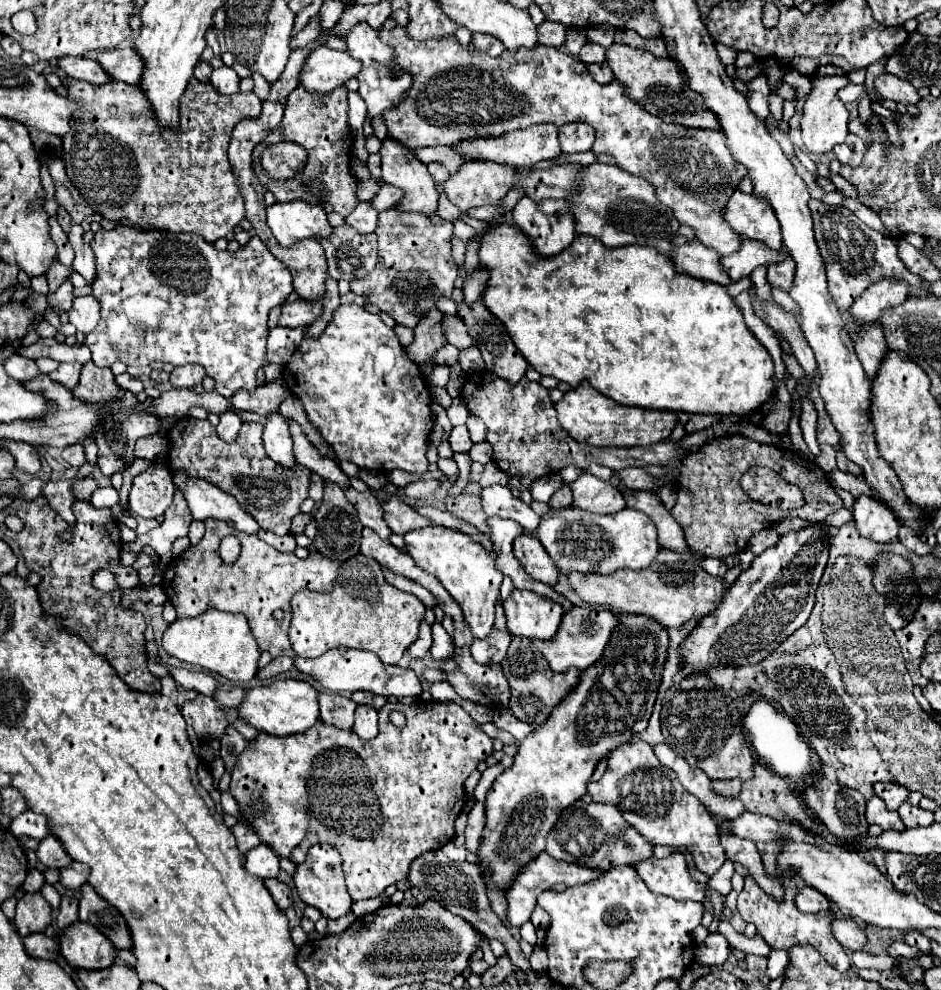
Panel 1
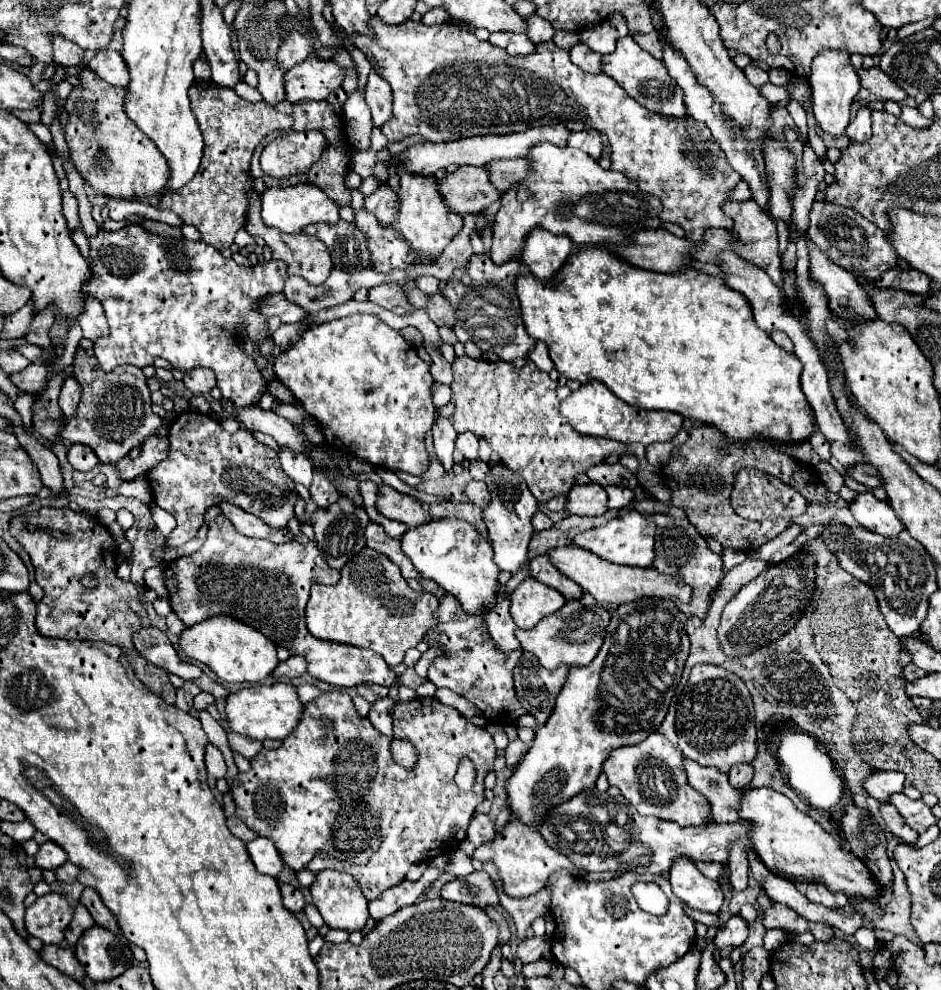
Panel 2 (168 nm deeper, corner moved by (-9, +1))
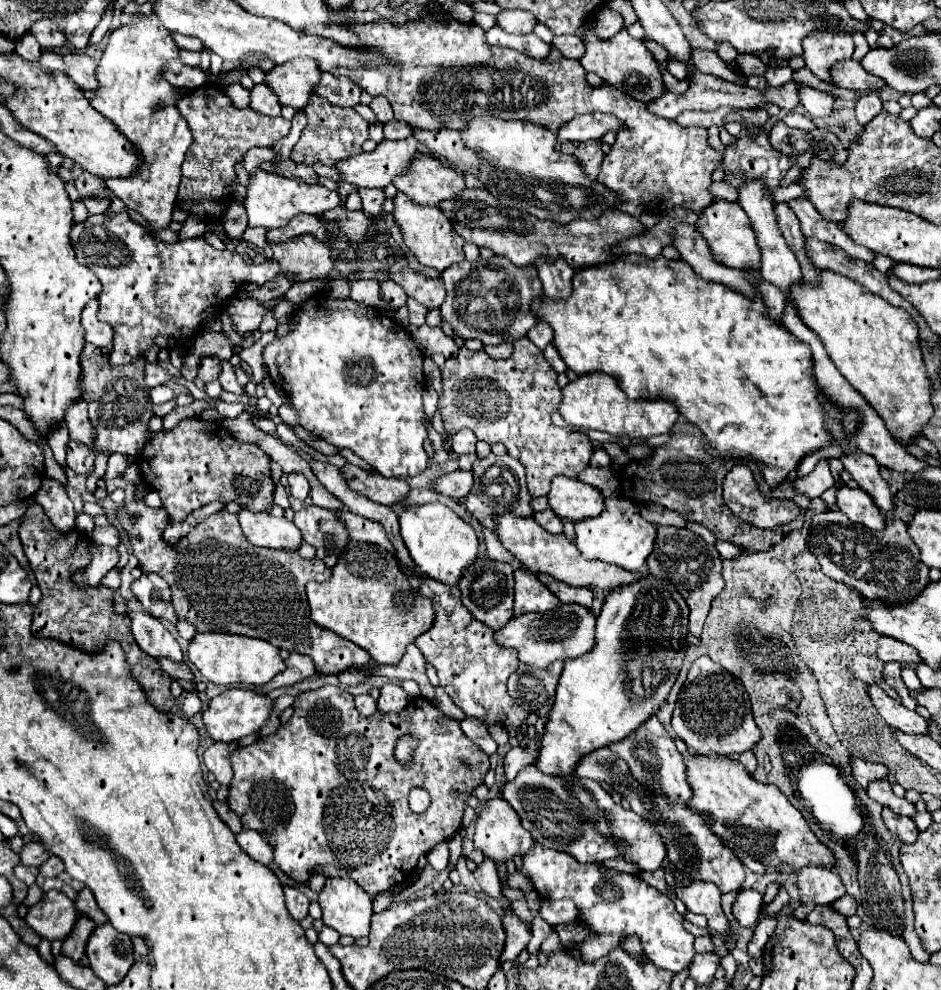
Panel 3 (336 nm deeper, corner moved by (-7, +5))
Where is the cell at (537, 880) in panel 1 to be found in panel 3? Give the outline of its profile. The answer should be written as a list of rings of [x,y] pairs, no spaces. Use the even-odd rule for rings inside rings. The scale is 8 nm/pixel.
[[[504,798],[488,800],[476,820],[474,846],[494,862],[506,862],[516,854],[526,854],[534,840],[518,820],[518,814],[506,804]]]

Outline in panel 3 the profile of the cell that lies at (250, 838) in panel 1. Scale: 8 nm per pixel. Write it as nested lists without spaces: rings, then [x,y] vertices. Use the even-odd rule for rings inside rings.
[[[214,800],[214,808],[216,808],[218,816],[226,822],[226,826],[228,826],[234,834],[242,832],[242,824],[240,824],[238,814],[234,814],[234,812],[228,808],[228,804],[226,804],[226,802],[218,802],[218,800]]]

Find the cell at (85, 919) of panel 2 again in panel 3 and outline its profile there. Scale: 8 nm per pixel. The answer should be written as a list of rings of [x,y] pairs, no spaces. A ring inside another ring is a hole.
[[[80,916],[72,934],[62,942],[62,956],[72,958],[80,966],[88,966],[86,960],[86,940],[90,938],[90,932],[96,928],[92,920],[86,920],[86,916]]]

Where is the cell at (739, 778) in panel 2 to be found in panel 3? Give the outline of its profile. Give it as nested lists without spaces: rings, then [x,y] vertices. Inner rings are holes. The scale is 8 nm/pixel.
[[[746,750],[746,752],[742,752],[742,754],[734,754],[732,758],[738,760],[750,774],[756,770],[756,756],[754,756],[752,750]]]

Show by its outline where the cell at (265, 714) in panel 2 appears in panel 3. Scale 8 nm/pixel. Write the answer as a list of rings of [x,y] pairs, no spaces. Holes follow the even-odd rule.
[[[228,688],[210,700],[208,708],[202,712],[202,722],[212,740],[216,740],[216,742],[234,740],[236,742],[236,740],[260,730],[266,724],[270,712],[272,712],[272,700],[268,700],[266,696],[260,696],[250,688]]]

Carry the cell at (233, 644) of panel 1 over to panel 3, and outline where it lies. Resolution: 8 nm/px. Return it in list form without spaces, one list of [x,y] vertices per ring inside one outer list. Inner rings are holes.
[[[216,632],[196,634],[188,648],[188,660],[198,668],[198,672],[206,680],[220,686],[266,684],[284,668],[284,660],[278,656],[278,648],[274,648],[270,642],[254,640],[246,636],[234,636],[234,634],[216,634]]]

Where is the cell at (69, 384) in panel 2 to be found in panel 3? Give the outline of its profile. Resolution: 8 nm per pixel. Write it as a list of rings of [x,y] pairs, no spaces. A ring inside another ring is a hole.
[[[78,400],[68,408],[66,426],[70,432],[70,440],[94,448],[94,426],[88,420],[88,406],[84,400]]]

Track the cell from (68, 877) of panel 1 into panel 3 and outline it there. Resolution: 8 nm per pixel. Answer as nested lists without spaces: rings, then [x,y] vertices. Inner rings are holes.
[[[50,856],[38,870],[44,878],[54,878],[54,876],[60,876],[64,872],[64,864],[62,864],[62,860]]]

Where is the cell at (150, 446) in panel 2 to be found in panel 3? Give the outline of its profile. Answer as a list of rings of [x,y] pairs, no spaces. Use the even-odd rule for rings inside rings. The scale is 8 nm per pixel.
[[[112,454],[110,460],[108,460],[108,470],[106,470],[106,478],[114,478],[118,474],[122,474],[126,470],[128,462],[126,462],[126,456],[122,454]]]

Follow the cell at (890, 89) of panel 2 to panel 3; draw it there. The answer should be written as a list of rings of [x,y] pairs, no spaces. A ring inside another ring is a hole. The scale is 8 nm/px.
[[[844,60],[834,64],[834,68],[830,68],[830,76],[834,76],[834,86],[846,90],[870,92],[880,90],[884,86],[884,82],[878,76],[868,74],[856,60]]]

